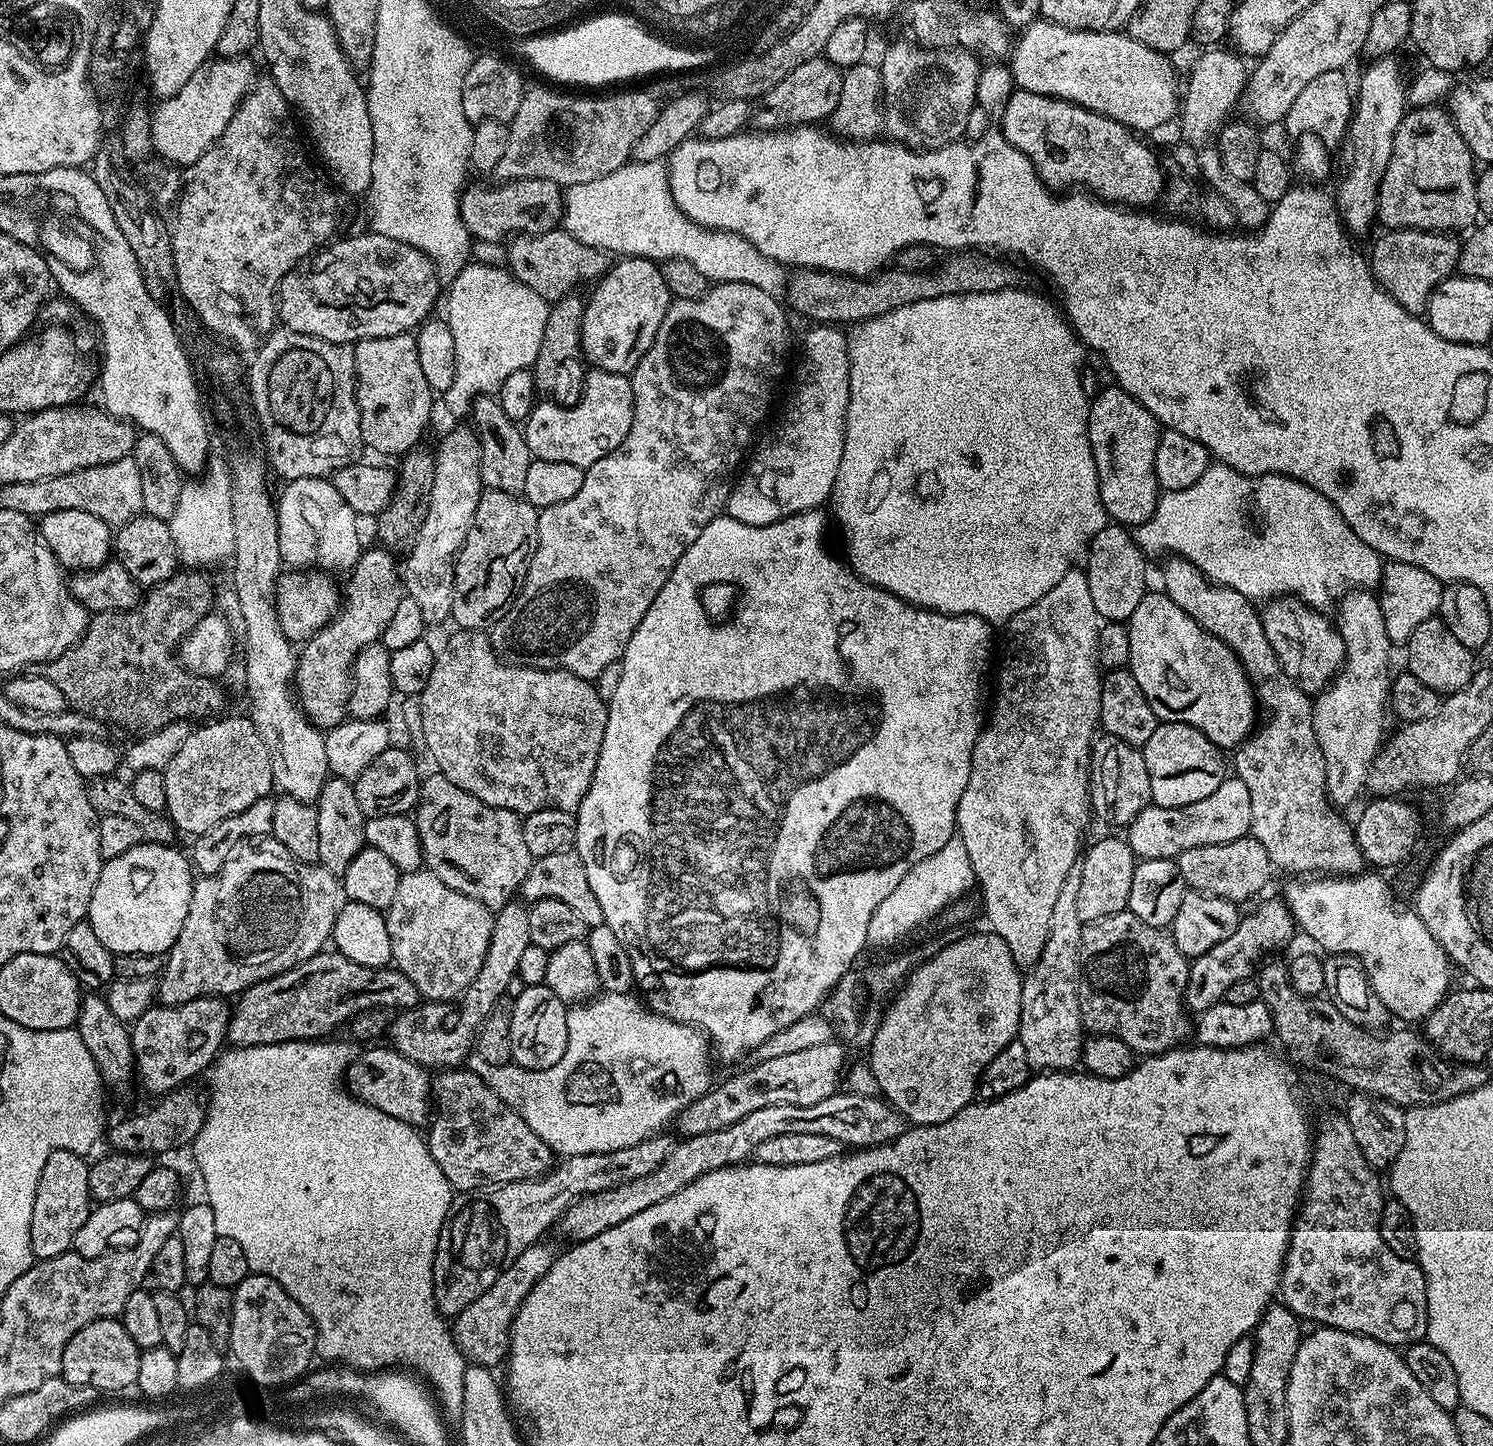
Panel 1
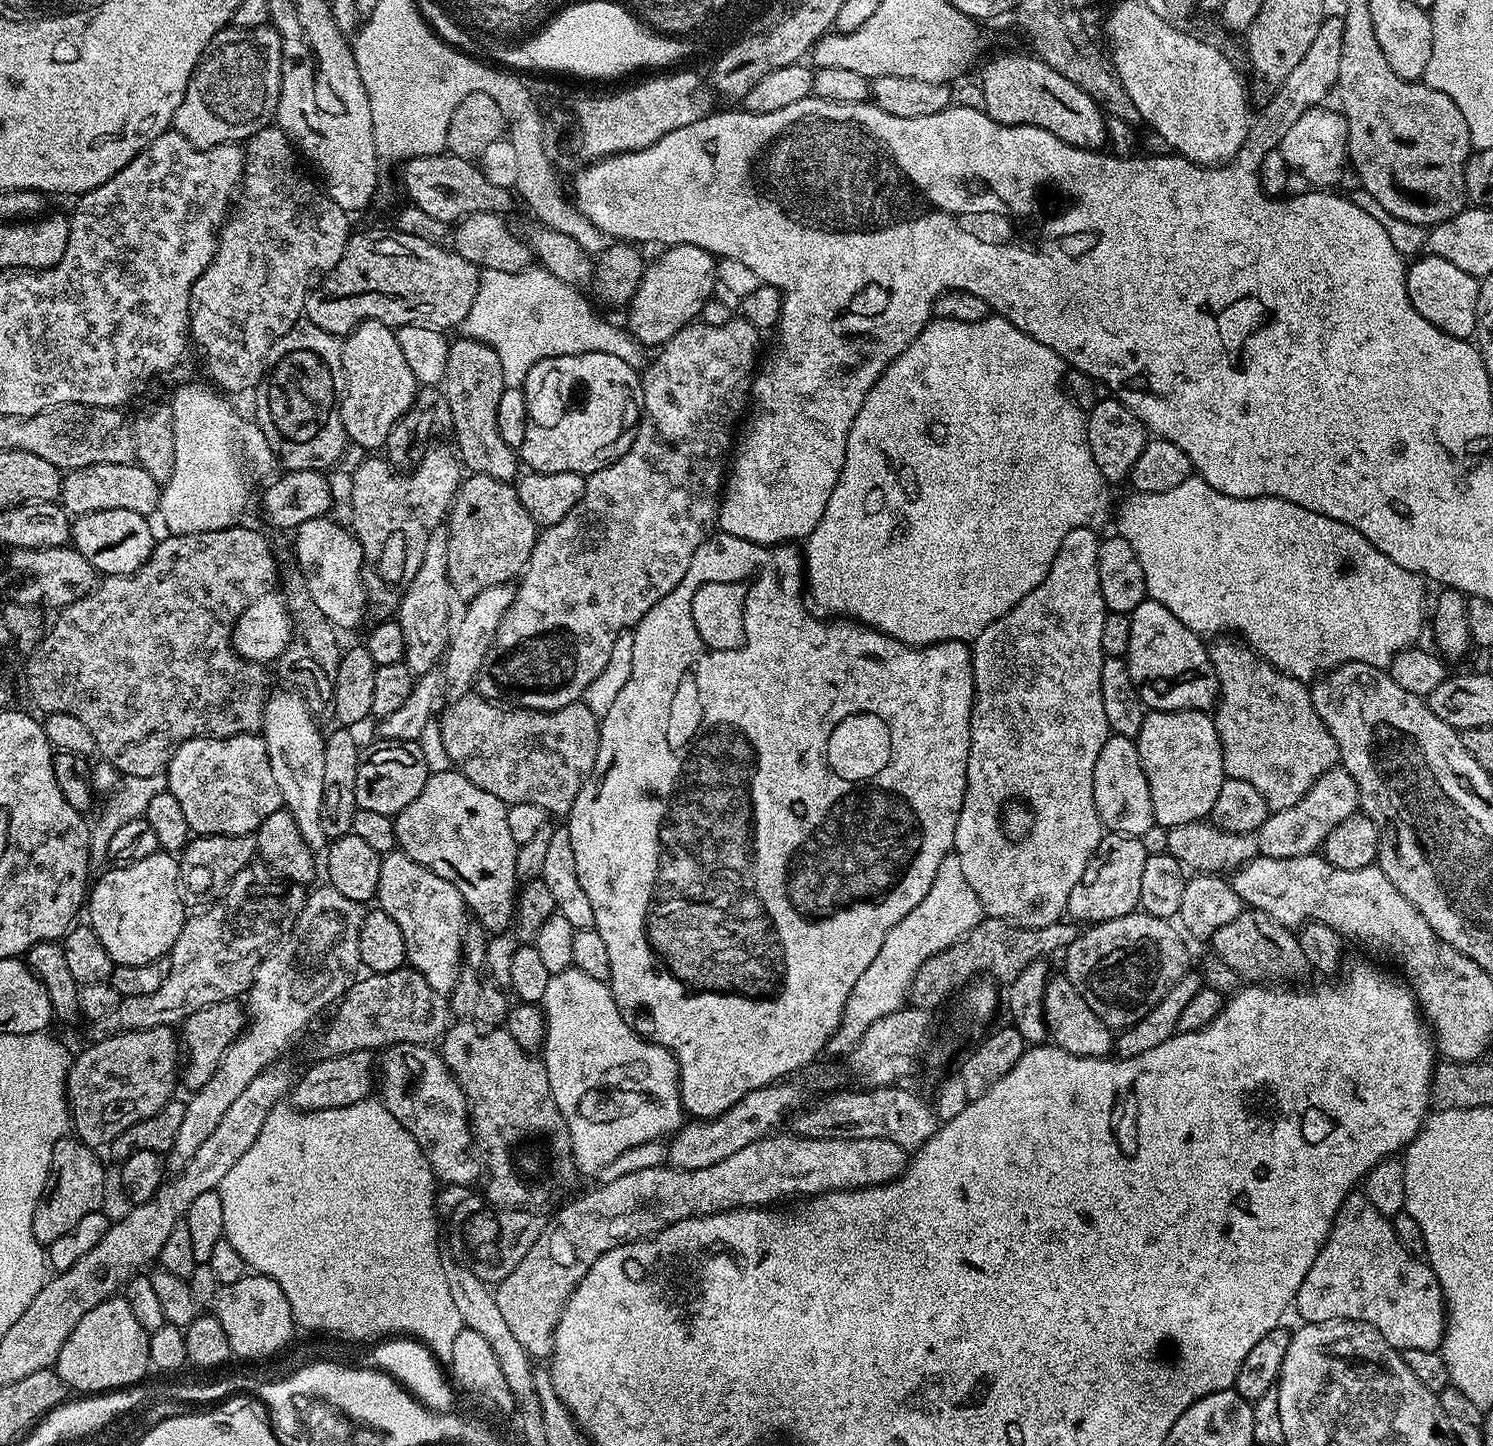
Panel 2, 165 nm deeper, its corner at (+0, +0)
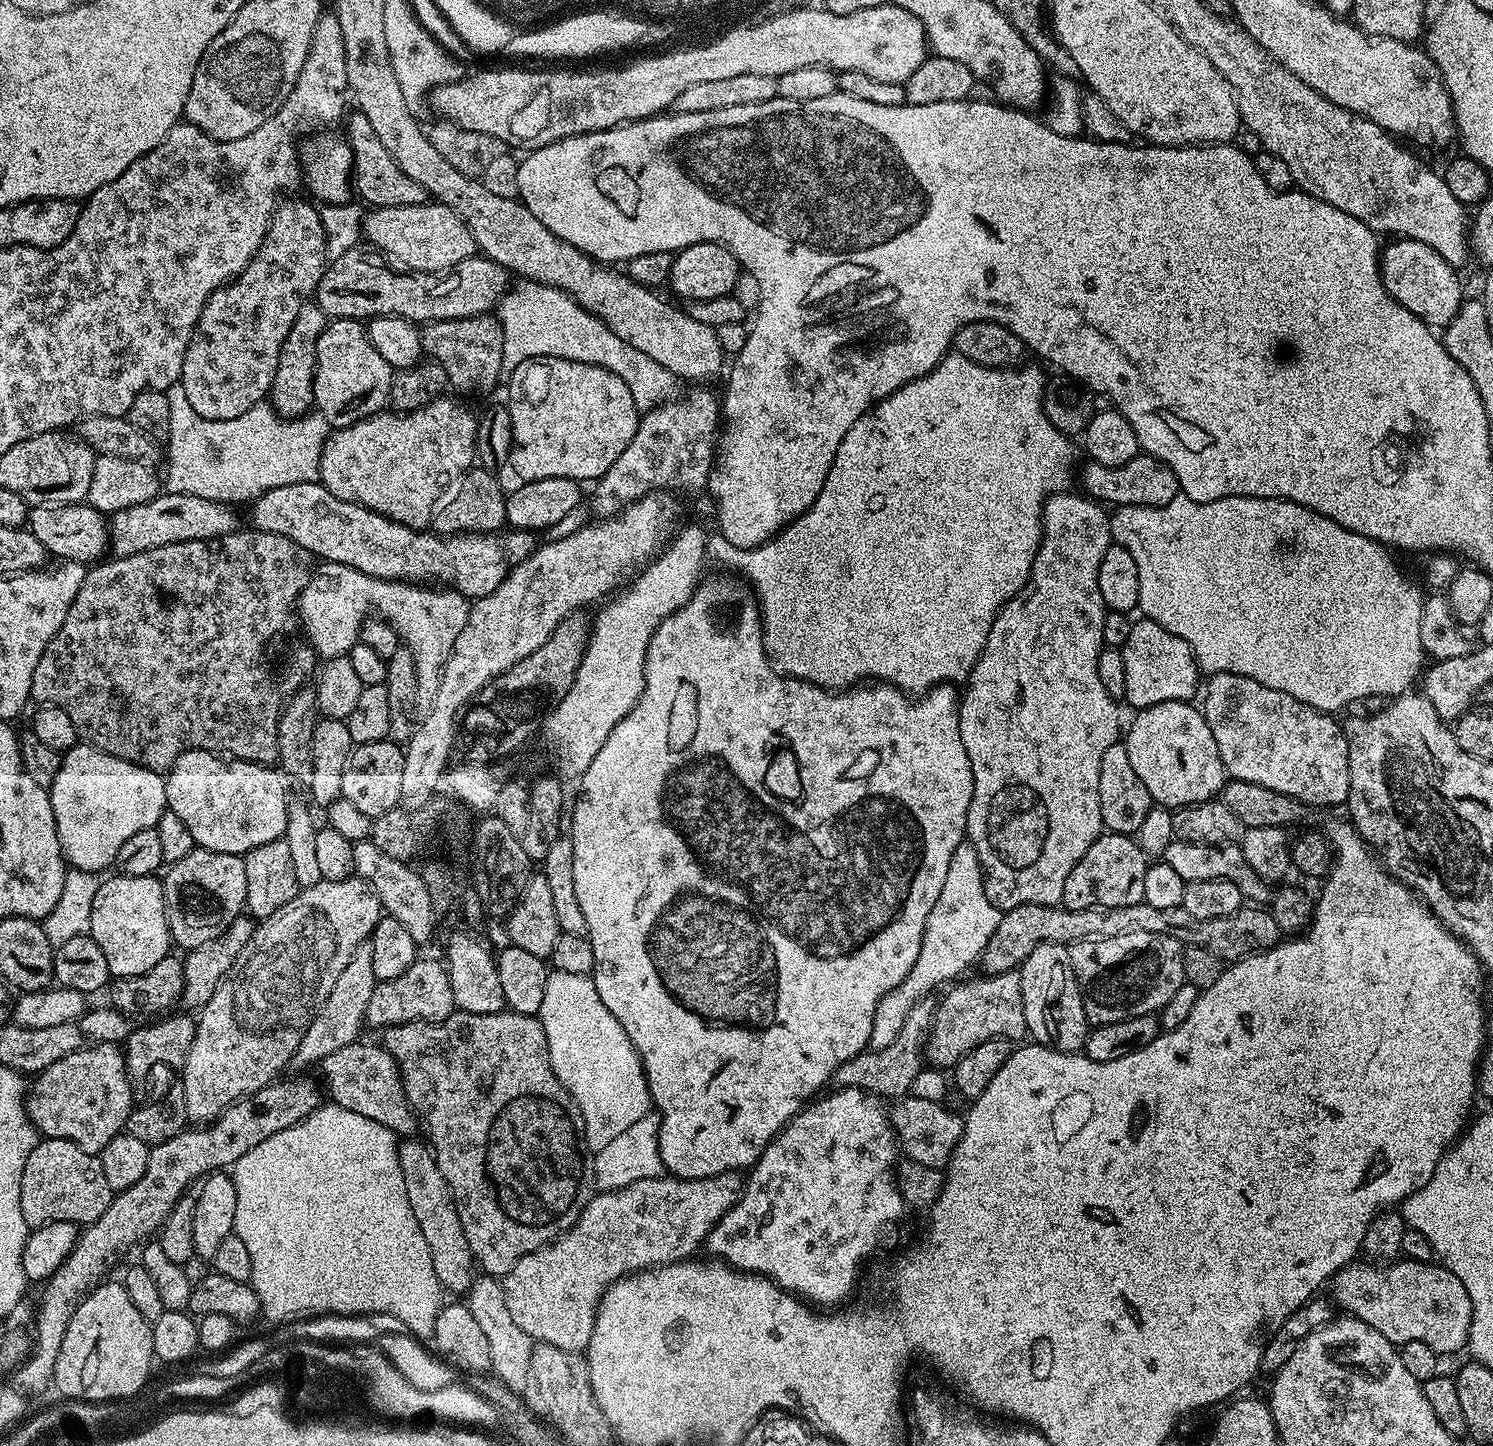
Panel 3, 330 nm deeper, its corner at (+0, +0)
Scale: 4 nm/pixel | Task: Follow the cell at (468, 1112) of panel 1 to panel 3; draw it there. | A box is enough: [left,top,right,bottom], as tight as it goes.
[318,1042,418,1138]

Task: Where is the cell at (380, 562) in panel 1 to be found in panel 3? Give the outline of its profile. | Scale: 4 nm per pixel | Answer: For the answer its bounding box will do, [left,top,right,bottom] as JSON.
[319,398,478,529]

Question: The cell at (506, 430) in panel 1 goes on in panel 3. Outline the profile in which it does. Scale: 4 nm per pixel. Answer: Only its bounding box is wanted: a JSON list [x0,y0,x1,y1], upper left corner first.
[420,315,504,392]

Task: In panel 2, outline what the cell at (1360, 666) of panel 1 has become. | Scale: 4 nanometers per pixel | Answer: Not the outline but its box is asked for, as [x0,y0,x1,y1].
[1254,766,1360,858]

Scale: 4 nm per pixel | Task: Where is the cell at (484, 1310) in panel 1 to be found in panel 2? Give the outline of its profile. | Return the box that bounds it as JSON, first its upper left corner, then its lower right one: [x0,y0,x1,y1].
[495,1134,910,1357]

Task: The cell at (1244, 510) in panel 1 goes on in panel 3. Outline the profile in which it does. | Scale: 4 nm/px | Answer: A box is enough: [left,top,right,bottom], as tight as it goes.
[1110,494,1426,714]

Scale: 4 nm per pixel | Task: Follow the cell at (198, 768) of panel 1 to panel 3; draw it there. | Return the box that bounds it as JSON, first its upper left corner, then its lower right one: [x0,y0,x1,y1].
[164,748,290,856]

